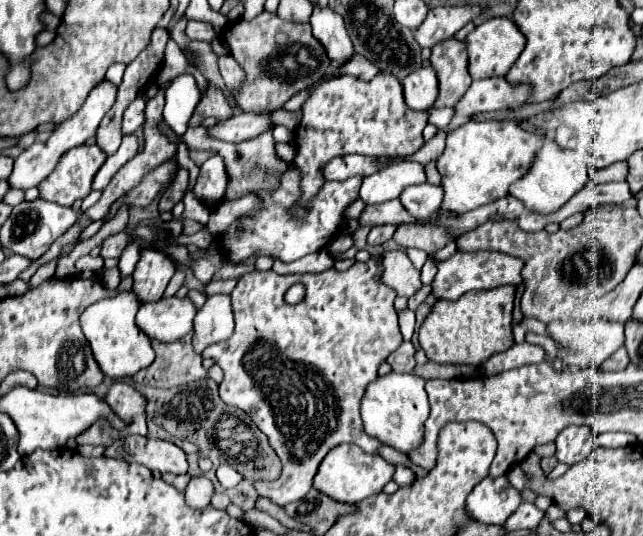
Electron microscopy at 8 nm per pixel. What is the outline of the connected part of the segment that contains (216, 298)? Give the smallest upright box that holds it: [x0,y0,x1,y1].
[194,295,234,351]

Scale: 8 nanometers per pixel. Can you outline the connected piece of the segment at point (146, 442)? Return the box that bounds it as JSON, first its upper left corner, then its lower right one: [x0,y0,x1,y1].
[104,435,188,475]

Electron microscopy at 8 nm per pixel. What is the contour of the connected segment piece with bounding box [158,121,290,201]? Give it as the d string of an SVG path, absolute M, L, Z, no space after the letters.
M164 121L158 123L160 131L166 133L166 137L170 141L174 141L174 145L178 147L180 143L184 143L188 149L200 149L200 151L214 151L224 159L224 165L228 169L228 189L226 189L226 199L234 201L240 199L246 193L258 193L258 195L270 195L272 189L276 189L276 185L280 185L280 177L290 169L290 163L286 163L284 159L280 159L276 155L276 147L274 147L274 139L272 139L272 131L266 131L254 139L242 141L242 143L226 143L220 141L216 137L210 137L206 127L190 127L182 137L176 137L176 133L172 133L168 129L168 125Z

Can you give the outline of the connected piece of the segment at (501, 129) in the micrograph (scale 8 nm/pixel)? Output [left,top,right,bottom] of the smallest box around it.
[438,121,546,213]

